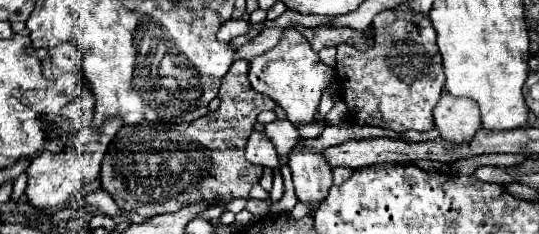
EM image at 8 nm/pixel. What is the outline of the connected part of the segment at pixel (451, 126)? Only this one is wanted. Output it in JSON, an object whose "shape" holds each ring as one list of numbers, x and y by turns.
{"shape":[[444,91,434,107,434,125,442,141,450,145,468,143,480,129,478,103,466,97,452,97]]}

